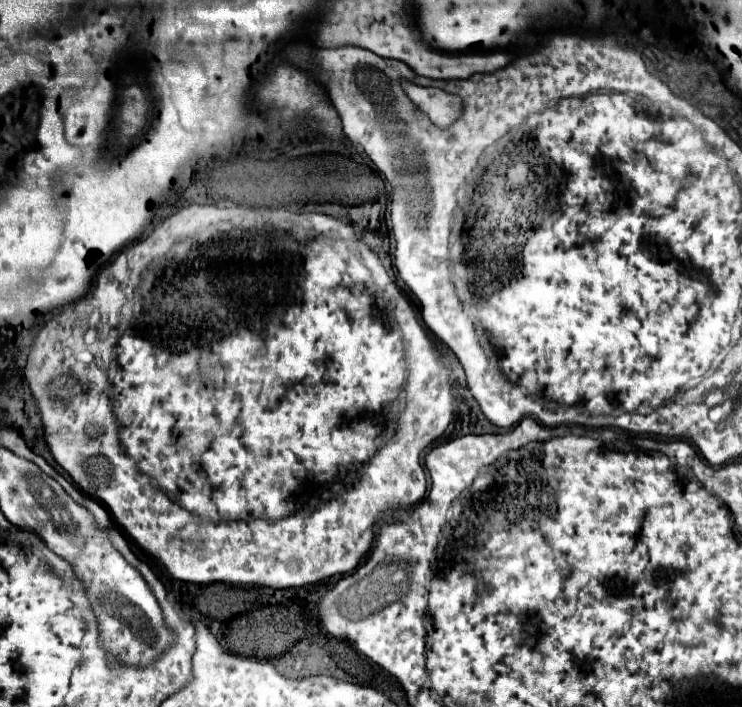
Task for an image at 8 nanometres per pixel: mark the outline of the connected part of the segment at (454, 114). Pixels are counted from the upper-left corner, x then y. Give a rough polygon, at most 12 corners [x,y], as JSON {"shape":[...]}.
{"shape":[[402,82],[414,108],[438,128],[462,114],[462,98]]}

